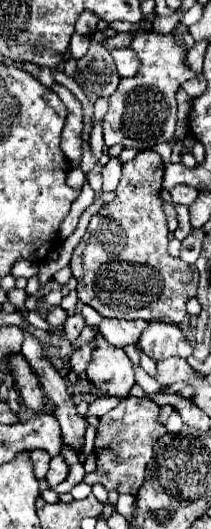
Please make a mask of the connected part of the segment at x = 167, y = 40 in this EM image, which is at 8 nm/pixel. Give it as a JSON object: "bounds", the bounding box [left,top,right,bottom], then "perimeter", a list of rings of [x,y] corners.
{"bounds":[104,31,194,151],"perimeter":[[[136,31],[130,49],[138,55],[140,69],[134,77],[120,79],[118,89],[112,93],[110,109],[104,117],[104,141],[108,147],[122,145],[146,151],[156,143],[166,143],[172,139],[176,129],[176,91],[194,75],[182,63],[186,47],[178,47],[172,35]]]}

